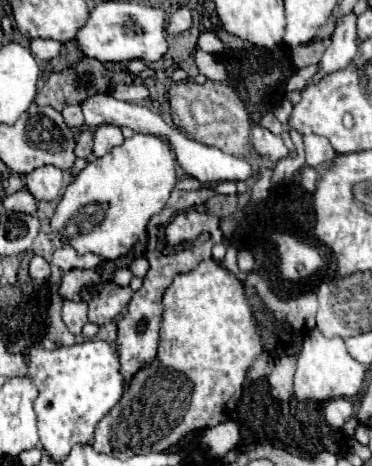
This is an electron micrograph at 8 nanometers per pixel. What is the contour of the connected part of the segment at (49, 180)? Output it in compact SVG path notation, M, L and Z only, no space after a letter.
M44 165L26 175L26 187L38 201L54 201L62 187L62 171L54 165Z

